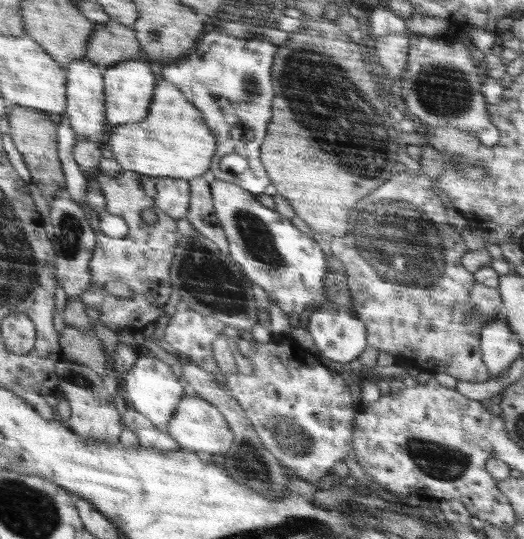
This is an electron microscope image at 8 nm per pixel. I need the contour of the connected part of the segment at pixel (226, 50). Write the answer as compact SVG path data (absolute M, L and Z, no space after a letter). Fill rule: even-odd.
M210 27L199 39L194 49L183 58L164 64L163 80L178 87L190 103L202 111L205 124L216 137L216 152L210 162L210 169L215 178L260 195L271 183L260 160L260 151L272 120L272 64L278 47L268 40L244 40L226 31L212 30ZM234 128L243 128L242 139L232 138L230 132ZM226 154L244 157L248 161L248 168L241 174L222 171L219 161Z

